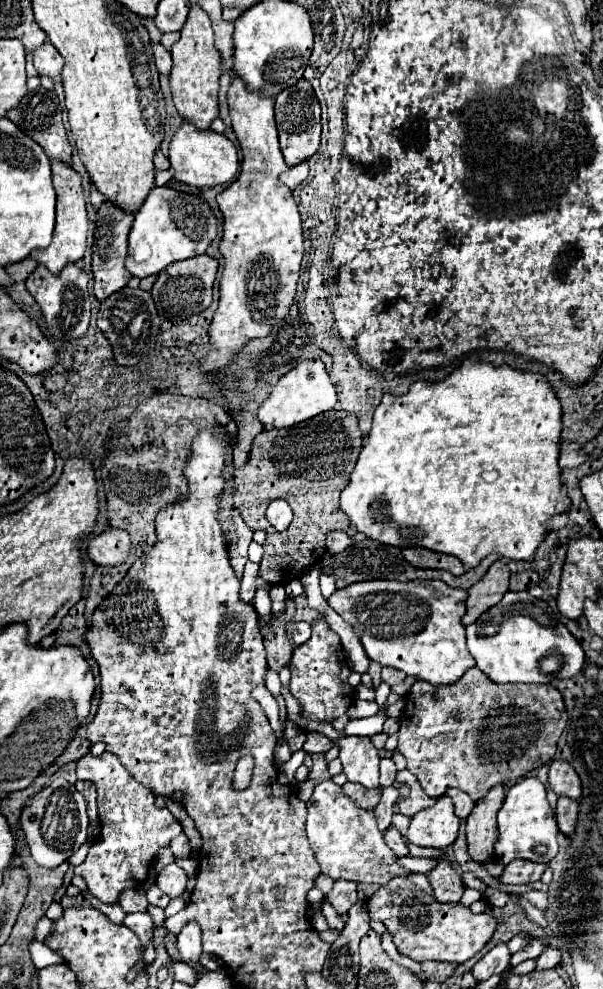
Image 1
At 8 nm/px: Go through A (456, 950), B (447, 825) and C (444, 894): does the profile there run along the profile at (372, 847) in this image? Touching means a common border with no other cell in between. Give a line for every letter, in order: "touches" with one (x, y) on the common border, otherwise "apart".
A: touches (395, 876)
B: apart
C: apart

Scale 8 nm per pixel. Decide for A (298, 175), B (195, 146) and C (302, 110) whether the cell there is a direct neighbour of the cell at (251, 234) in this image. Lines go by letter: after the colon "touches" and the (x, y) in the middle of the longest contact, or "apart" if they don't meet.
A: touches (284, 183)
B: touches (237, 172)
C: touches (277, 134)

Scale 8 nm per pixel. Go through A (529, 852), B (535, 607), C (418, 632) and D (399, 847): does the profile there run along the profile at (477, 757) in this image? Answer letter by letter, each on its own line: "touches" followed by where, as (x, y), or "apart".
A: touches (523, 778)
B: touches (510, 682)
C: touches (445, 684)
D: apart

